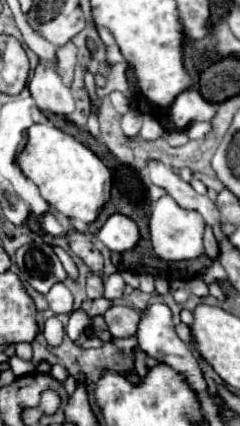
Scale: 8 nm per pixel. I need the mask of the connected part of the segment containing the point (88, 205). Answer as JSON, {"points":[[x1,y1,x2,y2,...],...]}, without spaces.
{"points":[[39,123,29,127,29,139,25,149,17,155,21,171,39,187,43,199,61,215,75,219,77,223,91,223,109,201,111,173,105,163,75,137,63,133,53,123]]}

